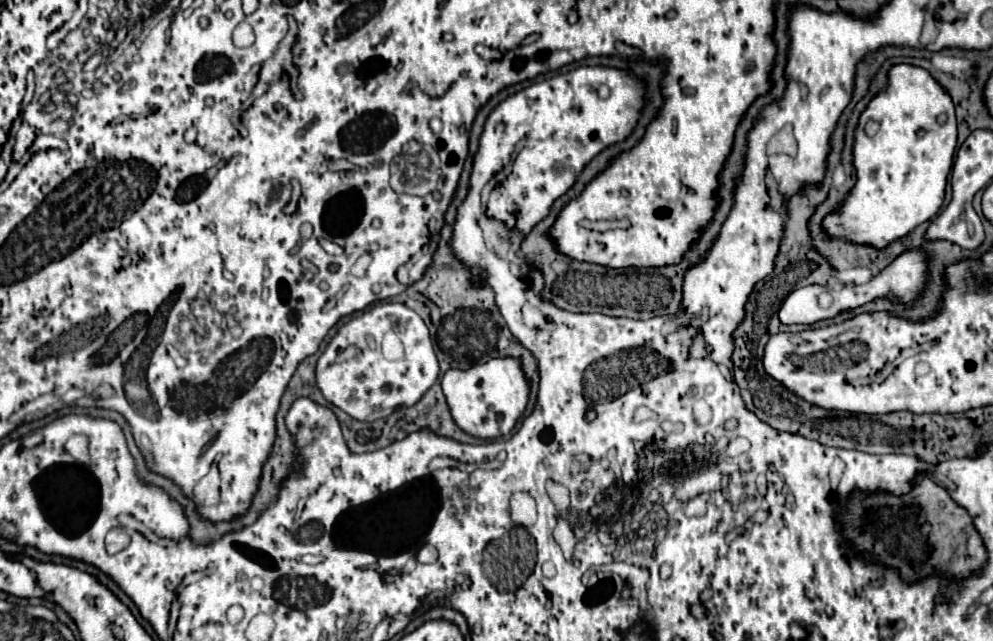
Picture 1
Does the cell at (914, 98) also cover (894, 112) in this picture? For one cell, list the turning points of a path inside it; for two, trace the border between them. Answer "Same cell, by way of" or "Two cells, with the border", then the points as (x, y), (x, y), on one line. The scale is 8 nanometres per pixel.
Same cell, by way of (901, 99)

